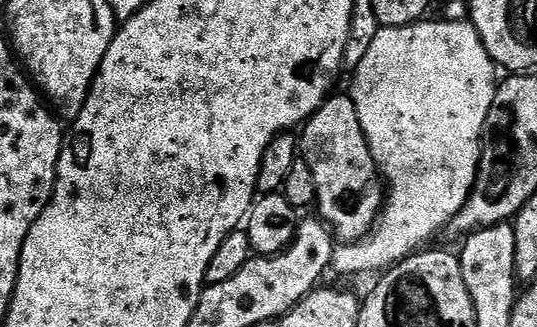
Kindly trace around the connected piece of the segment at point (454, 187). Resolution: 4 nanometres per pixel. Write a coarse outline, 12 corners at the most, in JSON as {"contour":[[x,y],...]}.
{"contour":[[473,23],[381,28],[352,71],[388,198],[342,275],[445,232],[500,75]]}

